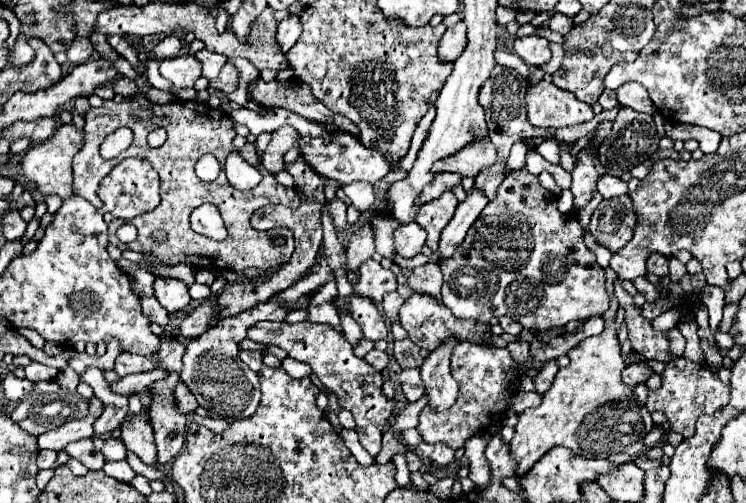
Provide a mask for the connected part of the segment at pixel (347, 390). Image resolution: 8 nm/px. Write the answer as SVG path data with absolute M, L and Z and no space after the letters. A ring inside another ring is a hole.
M260 321L256 323L250 331L248 337L266 345L276 345L288 351L288 357L308 363L312 371L318 375L318 379L336 395L338 405L342 409L348 409L354 419L356 419L356 431L360 437L362 447L376 457L382 445L382 435L388 427L390 415L394 411L394 401L390 401L382 393L382 375L376 373L364 359L358 359L354 355L352 345L346 341L346 337L338 331L334 331L330 325L320 325L320 323L270 323L270 321Z

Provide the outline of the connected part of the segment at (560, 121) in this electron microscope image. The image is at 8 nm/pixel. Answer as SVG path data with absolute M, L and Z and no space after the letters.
M540 81L528 89L526 95L528 123L538 129L560 129L590 121L594 111L590 105L574 99L570 91L554 87L554 83Z

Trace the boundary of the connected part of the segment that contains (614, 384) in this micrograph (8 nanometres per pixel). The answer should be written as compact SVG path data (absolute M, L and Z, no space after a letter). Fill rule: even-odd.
M612 319L598 337L588 337L566 353L570 365L556 373L542 403L520 415L516 435L509 443L510 453L518 463L517 477L525 475L554 446L568 447L580 457L610 459L610 463L634 461L646 449L644 437L654 423L634 389L622 381L626 363L616 341L616 323Z

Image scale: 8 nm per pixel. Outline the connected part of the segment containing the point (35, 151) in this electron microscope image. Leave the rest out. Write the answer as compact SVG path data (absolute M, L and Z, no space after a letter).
M60 125L50 139L32 145L26 151L22 161L24 177L36 183L38 191L44 197L48 195L58 195L62 199L70 197L72 195L72 159L82 149L82 141L84 141L84 133L80 129L76 129L74 125Z

